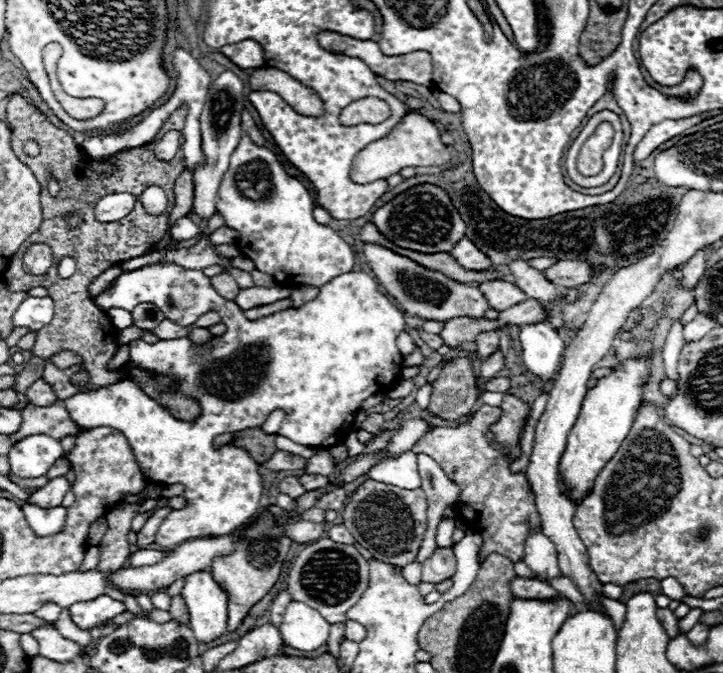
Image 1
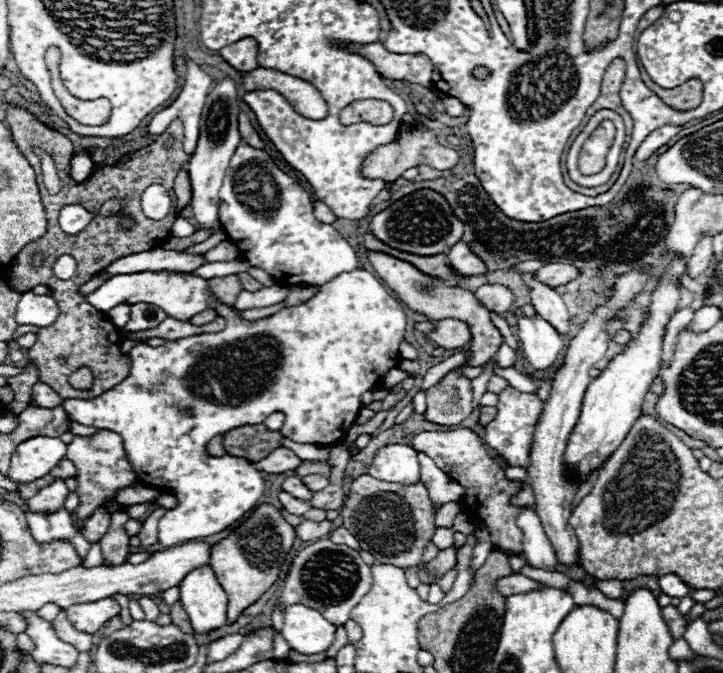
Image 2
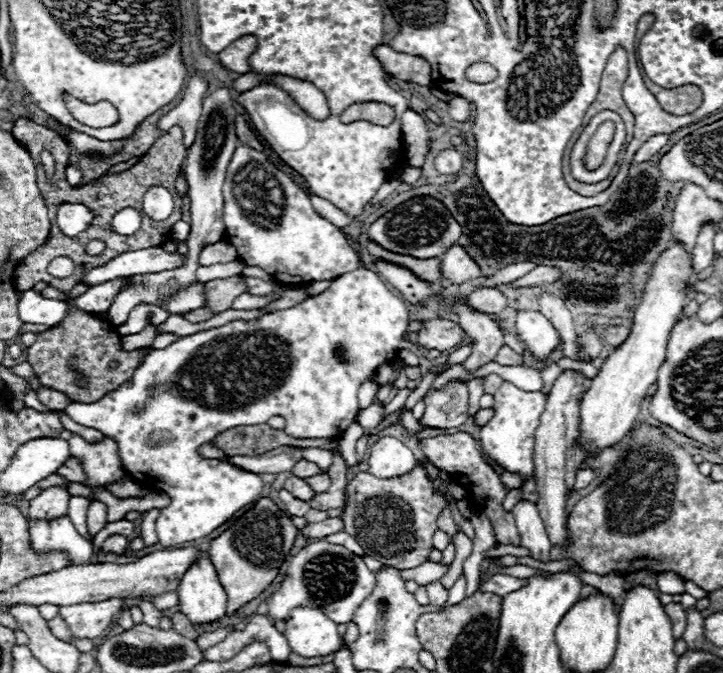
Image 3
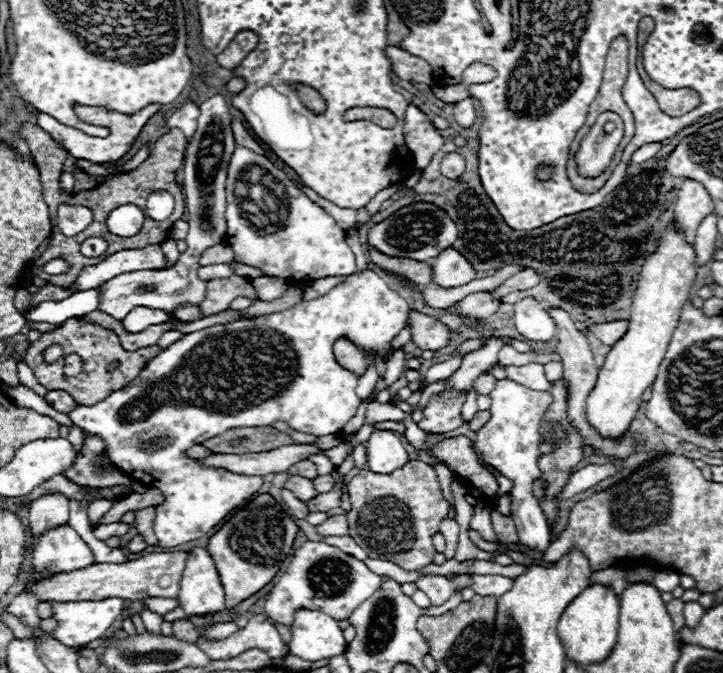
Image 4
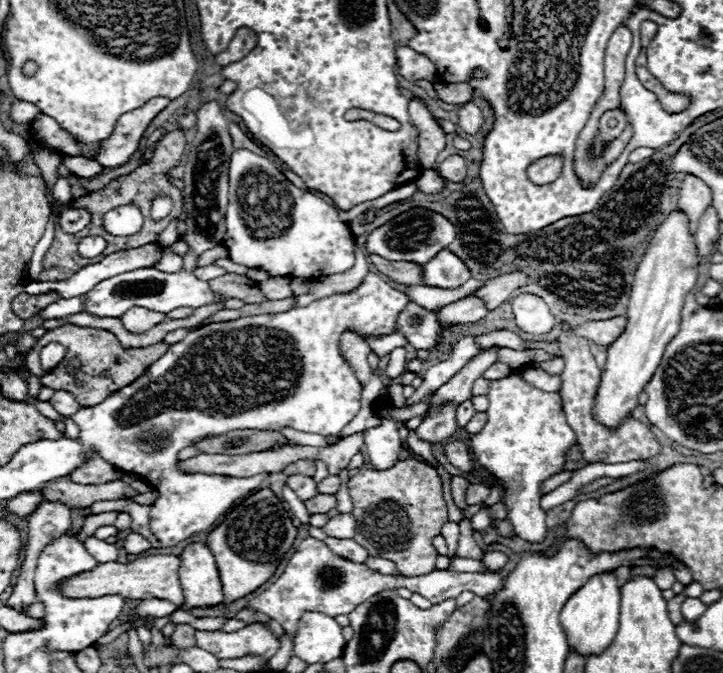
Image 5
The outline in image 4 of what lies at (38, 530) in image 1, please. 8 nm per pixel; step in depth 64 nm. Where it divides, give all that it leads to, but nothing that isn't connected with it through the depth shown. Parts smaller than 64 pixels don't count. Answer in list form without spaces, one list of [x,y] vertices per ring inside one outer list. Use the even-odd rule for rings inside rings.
[[[60,526],[48,530],[32,552],[34,578],[42,580],[52,574],[73,571],[94,564],[94,556],[86,542],[70,528]]]

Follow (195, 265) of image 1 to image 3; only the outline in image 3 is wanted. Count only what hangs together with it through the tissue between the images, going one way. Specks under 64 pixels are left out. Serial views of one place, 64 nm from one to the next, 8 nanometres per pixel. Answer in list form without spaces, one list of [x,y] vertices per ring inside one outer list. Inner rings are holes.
[[[160,246],[144,248],[144,250],[134,250],[134,252],[122,252],[114,256],[114,260],[88,268],[84,272],[82,282],[86,286],[98,286],[102,282],[122,278],[122,276],[134,276],[134,274],[146,274],[146,272],[162,272],[170,270],[182,264],[182,256],[176,252],[176,256],[164,252]]]

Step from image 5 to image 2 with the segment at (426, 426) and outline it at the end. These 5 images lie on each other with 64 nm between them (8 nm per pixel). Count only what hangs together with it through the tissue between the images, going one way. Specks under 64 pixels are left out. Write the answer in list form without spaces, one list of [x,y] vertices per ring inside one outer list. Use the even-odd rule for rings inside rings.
[[[456,370],[448,372],[436,386],[426,390],[426,406],[424,418],[428,422],[442,426],[460,424],[472,412],[470,380]]]

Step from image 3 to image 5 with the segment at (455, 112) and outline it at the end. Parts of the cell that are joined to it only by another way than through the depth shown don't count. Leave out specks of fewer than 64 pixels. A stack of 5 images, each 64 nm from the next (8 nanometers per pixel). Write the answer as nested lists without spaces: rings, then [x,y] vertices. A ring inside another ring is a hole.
[[[466,102],[460,110],[458,110],[458,126],[468,132],[468,134],[476,134],[480,130],[484,122],[484,114],[478,106],[474,106],[472,102]]]

